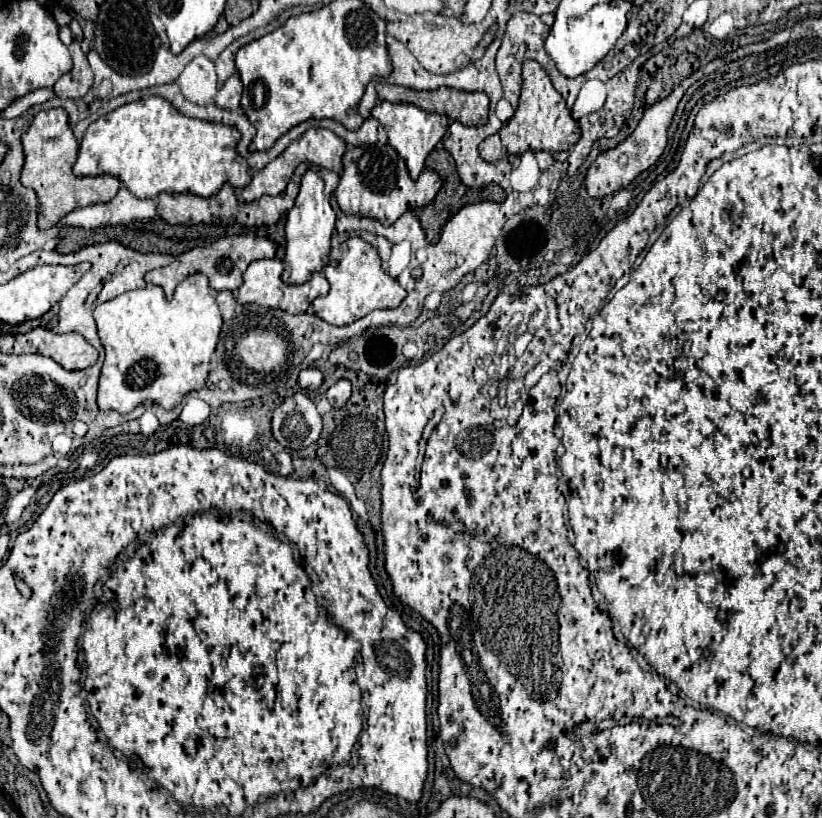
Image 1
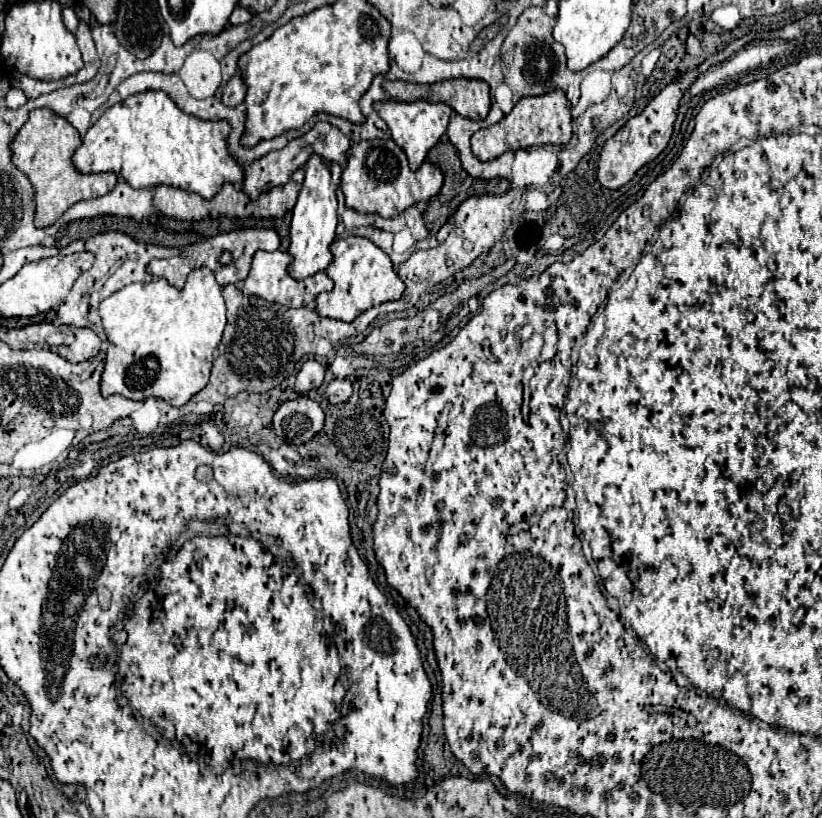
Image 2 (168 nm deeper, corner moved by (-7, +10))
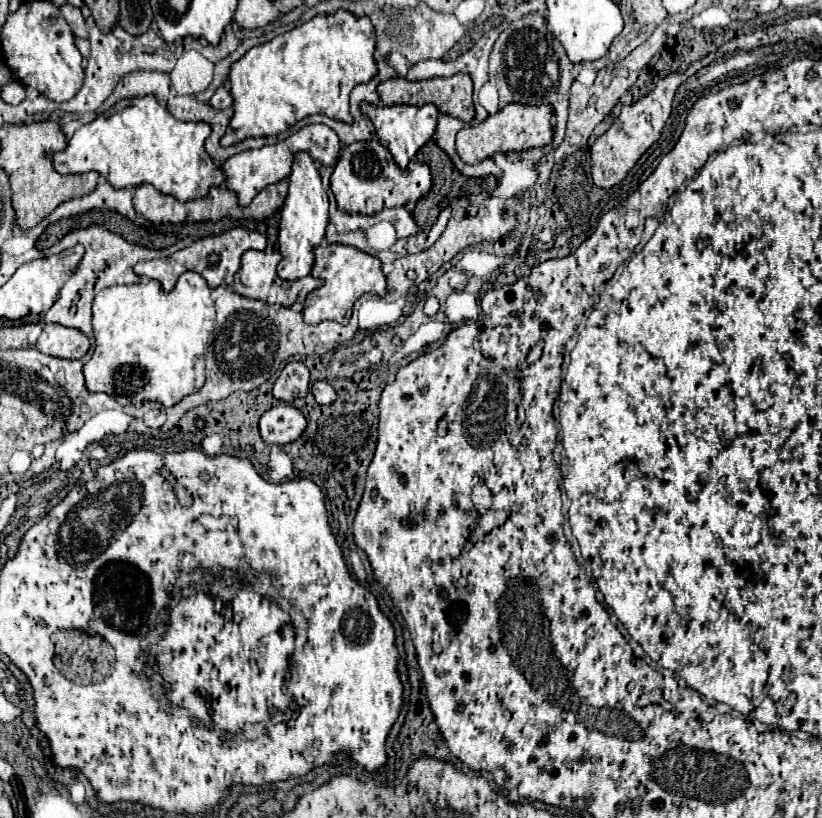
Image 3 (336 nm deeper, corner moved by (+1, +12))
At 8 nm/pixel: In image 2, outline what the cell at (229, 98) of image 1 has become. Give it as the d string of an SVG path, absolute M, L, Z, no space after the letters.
M236 73L222 89L222 103L228 107L236 107L244 101L244 97L246 97L246 85L244 85L240 73Z

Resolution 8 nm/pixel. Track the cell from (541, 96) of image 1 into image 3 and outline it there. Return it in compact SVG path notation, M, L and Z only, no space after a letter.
M510 103L502 107L496 115L486 117L478 125L466 125L458 135L456 135L456 151L464 163L480 163L486 157L492 157L494 153L510 153L510 151L522 151L522 149L532 149L532 147L544 147L552 143L552 107L550 105L520 105L520 103Z

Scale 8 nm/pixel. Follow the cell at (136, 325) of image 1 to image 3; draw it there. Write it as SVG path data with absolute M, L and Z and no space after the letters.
M182 273L170 293L156 279L108 287L94 297L92 315L96 349L84 365L90 393L108 393L120 405L160 401L164 407L174 407L182 397L202 389L204 349L214 331L216 309L212 291L200 273Z

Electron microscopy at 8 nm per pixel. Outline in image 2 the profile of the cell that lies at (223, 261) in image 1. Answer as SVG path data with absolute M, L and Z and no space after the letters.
M236 229L236 231L230 231L230 233L222 233L222 235L204 239L200 243L196 243L196 245L190 245L184 253L180 253L176 257L152 259L148 263L148 273L154 275L154 277L162 277L170 285L182 289L190 271L200 269L200 267L208 267L216 275L216 281L224 287L224 285L230 285L230 283L240 283L240 281L244 281L248 277L250 261L252 261L254 253L258 249L276 251L278 245L280 245L280 239L278 239L276 231L272 231L272 229Z

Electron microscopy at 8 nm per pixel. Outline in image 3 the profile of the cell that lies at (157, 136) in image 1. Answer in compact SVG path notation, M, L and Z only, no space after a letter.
M154 95L132 97L76 129L68 147L54 155L54 169L60 175L98 171L116 189L150 183L160 193L174 195L180 201L202 199L210 187L226 181L224 171L204 151L204 141L210 131L212 127L208 123L186 123L172 117Z

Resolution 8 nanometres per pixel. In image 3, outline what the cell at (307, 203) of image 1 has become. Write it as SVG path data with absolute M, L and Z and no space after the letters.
M296 153L292 173L290 173L290 189L284 201L280 215L280 235L278 235L278 251L282 261L278 263L278 275L282 279L294 281L310 275L314 265L314 249L324 239L324 231L329 221L329 199L322 187L320 173L308 153Z

